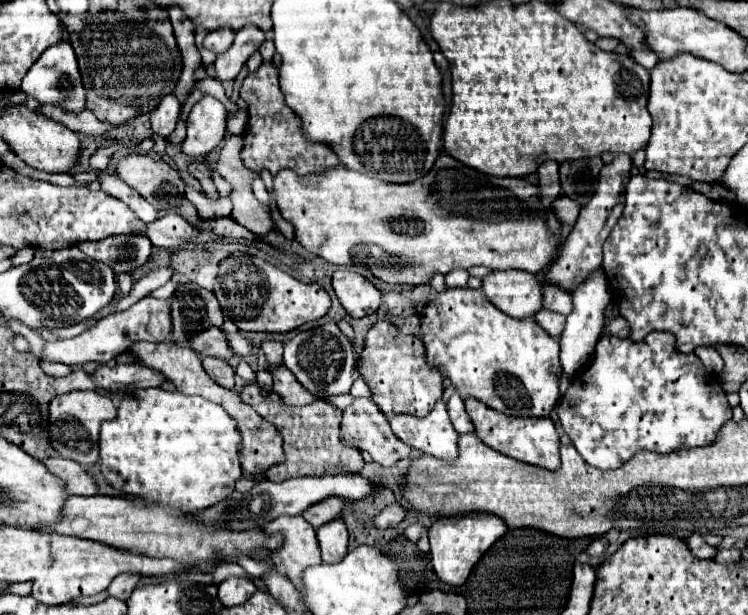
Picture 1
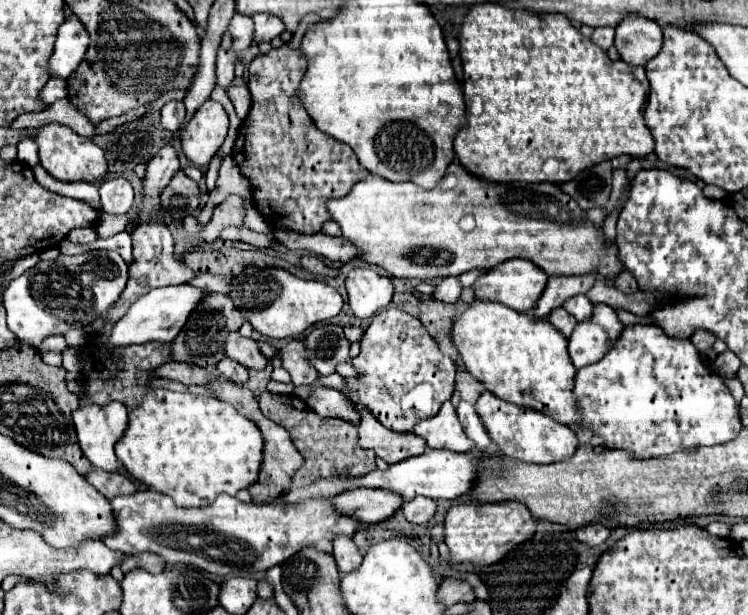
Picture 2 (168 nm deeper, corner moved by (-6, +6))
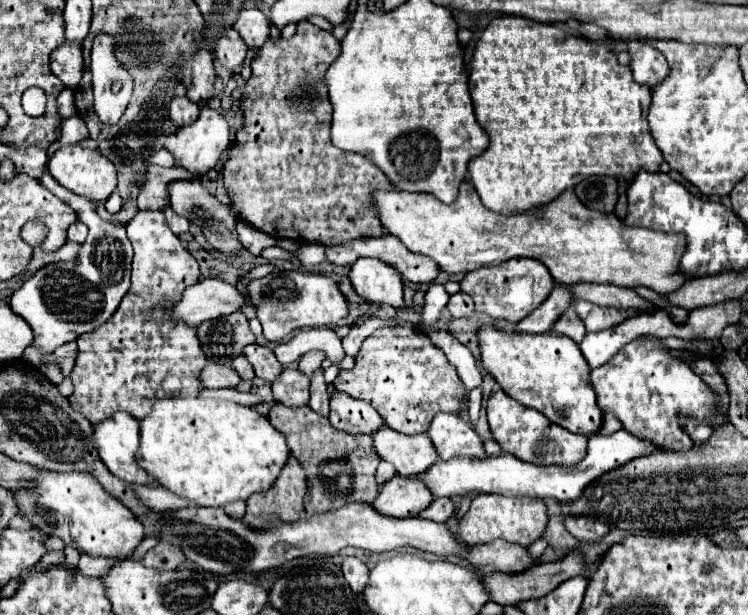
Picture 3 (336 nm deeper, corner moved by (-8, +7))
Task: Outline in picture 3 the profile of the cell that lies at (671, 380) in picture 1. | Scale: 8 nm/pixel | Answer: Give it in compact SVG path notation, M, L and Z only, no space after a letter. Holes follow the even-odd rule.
M637 339L629 345L625 345L611 361L607 361L603 367L591 371L591 383L597 393L597 403L605 413L613 411L619 417L619 421L623 423L623 429L637 435L639 439L647 439L647 441L655 443L663 451L687 451L693 445L691 437L679 425L679 413L685 413L685 415L701 419L701 421L711 421L713 429L723 425L723 421L727 417L725 413L717 413L715 395L711 393L711 389L707 389L707 385L703 385L701 377L695 375L695 371L689 365L685 365L681 359L671 357L669 351L661 349L659 339Z

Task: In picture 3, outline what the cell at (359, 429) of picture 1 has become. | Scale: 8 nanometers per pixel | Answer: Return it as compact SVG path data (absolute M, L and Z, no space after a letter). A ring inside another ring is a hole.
M383 427L379 429L379 433L373 435L373 439L375 439L375 449L379 457L383 461L393 463L401 477L425 473L439 459L427 433L403 435L389 427Z

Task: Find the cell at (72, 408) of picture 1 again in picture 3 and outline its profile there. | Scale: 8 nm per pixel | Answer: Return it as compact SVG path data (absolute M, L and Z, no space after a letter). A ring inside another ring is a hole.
M125 413L95 425L95 445L107 469L133 485L149 485L151 479L135 461L139 451L139 421Z

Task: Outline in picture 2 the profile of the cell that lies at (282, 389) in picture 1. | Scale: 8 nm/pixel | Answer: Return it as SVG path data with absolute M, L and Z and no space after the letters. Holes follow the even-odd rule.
M311 386L311 392L307 396L307 406L311 410L315 410L321 416L339 416L345 418L353 424L357 424L357 410L353 406L353 402L349 402L341 392L337 392L335 388L327 388L327 386Z

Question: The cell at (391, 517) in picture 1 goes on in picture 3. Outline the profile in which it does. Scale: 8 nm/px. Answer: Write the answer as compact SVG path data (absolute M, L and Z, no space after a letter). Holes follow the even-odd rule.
M447 497L435 499L435 501L431 503L431 507L427 507L427 509L421 513L421 517L427 517L427 519L431 519L431 521L435 521L435 523L445 523L445 521L449 521L453 515L455 515L455 505L453 505L453 501L447 499Z

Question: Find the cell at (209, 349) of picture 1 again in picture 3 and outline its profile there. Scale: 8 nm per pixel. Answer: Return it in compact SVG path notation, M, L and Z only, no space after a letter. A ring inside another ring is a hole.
M247 345L247 349L243 349L243 353L249 359L249 363L255 367L255 375L265 379L267 383L273 383L281 375L283 365L275 359L271 349L261 347L261 345Z

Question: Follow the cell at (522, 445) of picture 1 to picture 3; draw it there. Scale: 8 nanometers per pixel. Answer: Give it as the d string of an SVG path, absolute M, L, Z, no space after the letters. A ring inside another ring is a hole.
M501 389L495 391L487 401L487 417L491 433L495 441L501 445L501 449L521 461L535 465L577 465L587 453L585 435L573 435L571 431L551 423L545 415L517 403Z

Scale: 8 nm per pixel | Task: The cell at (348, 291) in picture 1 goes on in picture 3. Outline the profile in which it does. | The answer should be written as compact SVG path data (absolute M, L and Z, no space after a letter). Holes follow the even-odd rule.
M365 257L353 263L349 273L353 289L367 301L377 305L391 305L397 309L397 317L409 323L419 323L419 313L405 309L401 273L383 261Z

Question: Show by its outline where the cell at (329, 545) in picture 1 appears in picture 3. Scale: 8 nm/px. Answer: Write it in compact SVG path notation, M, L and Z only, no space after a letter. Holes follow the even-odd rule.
M345 557L341 569L343 569L343 577L349 583L353 593L361 593L367 587L367 583L369 583L369 569L367 569L367 565L361 559Z

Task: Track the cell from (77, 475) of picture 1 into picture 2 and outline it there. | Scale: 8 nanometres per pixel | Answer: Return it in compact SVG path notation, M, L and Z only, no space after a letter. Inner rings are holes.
M91 468L85 480L107 498L113 498L117 494L131 494L133 490L137 490L137 486L127 476L119 472L105 472L101 468Z

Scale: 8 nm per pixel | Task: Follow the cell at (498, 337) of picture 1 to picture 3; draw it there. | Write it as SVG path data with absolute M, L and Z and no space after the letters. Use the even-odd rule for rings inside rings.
M483 327L477 333L483 367L497 379L505 393L515 401L537 409L555 425L579 433L595 435L603 425L603 411L597 405L593 385L589 381L591 367L587 365L579 345L569 337L553 333L527 335L507 333L495 327Z

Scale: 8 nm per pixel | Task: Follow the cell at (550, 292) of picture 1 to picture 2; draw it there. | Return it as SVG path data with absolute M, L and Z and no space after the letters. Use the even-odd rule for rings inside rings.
M573 296L573 298L565 300L563 308L565 308L569 314L573 314L579 322L583 322L585 318L589 318L589 314L591 314L591 310L593 310L593 304L591 304L589 298L585 298L585 296Z

